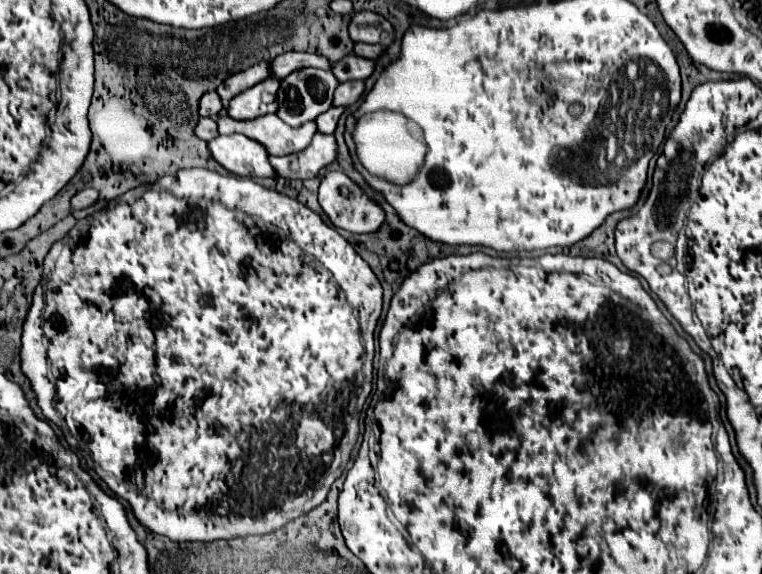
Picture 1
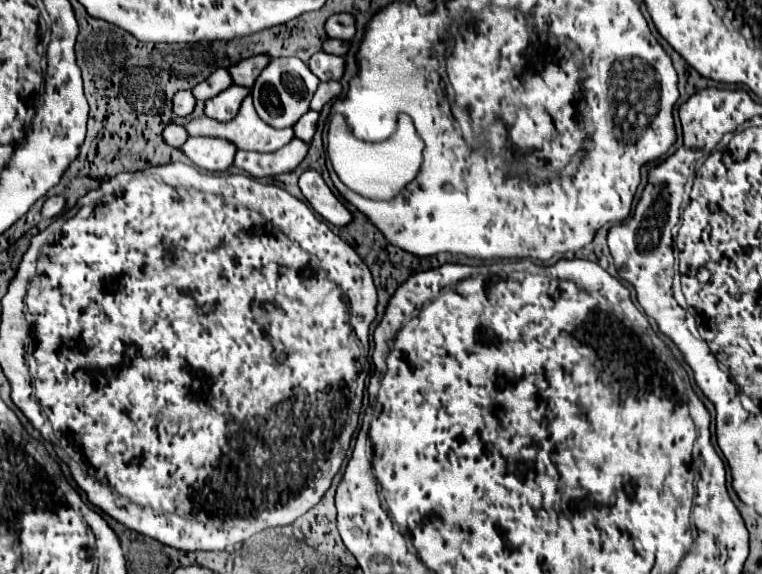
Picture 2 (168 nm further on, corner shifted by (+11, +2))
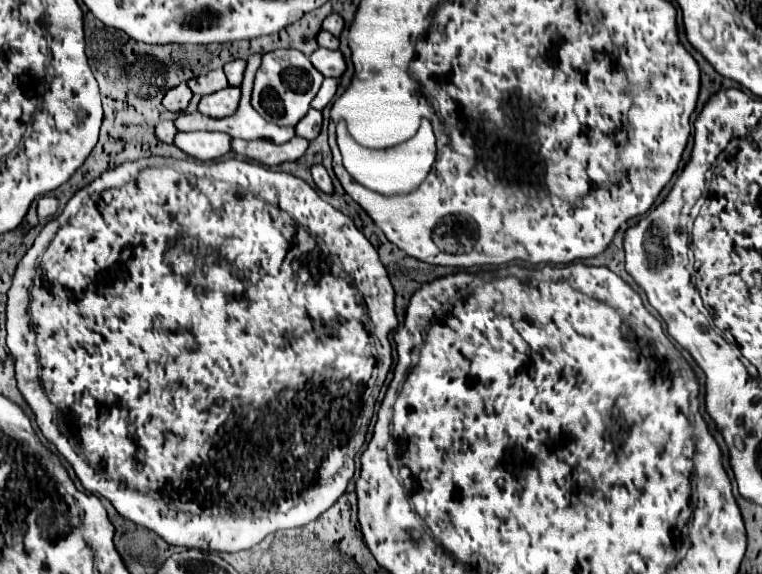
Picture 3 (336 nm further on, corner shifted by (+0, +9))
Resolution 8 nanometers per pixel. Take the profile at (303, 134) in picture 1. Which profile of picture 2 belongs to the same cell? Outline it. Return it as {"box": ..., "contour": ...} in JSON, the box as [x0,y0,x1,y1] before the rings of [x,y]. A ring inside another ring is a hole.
{"box":[186,98,294,152],"contour":[[[246,98],[242,102],[242,108],[238,112],[238,116],[230,122],[218,122],[218,120],[212,120],[208,116],[200,116],[200,118],[194,118],[186,124],[186,130],[190,136],[216,136],[216,138],[224,138],[224,140],[230,140],[234,142],[240,150],[254,150],[254,152],[276,152],[278,148],[286,146],[292,138],[294,138],[294,128],[284,128],[284,130],[276,130],[272,126],[268,126],[254,110],[252,106],[252,98]]]}

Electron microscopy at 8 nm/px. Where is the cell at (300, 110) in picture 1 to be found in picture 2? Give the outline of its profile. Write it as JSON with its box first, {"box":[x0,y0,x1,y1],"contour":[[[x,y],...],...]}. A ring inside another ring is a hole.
{"box":[254,58,320,128],"contour":[[[274,58],[258,76],[254,84],[254,106],[258,116],[270,124],[272,128],[288,128],[294,126],[302,114],[310,110],[312,94],[316,92],[320,78],[316,78],[310,68],[298,58]]]}

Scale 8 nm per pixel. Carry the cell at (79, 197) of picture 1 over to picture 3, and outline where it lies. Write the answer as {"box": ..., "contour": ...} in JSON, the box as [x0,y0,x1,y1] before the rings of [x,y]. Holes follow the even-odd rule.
{"box":[37,197,57,219],"contour":[[[41,197],[37,201],[37,217],[39,219],[47,219],[53,217],[57,211],[57,199],[55,197]]]}

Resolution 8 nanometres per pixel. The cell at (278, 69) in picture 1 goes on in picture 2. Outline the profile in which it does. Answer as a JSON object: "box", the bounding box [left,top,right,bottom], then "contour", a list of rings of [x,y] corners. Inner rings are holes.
{"box":[230,54,268,86],"contour":[[[258,54],[258,56],[252,56],[252,58],[246,58],[234,66],[230,66],[230,74],[232,74],[232,80],[234,84],[240,84],[240,86],[252,86],[252,82],[256,82],[256,78],[260,76],[260,70],[264,70],[264,64],[268,64],[268,56],[264,54]]]}

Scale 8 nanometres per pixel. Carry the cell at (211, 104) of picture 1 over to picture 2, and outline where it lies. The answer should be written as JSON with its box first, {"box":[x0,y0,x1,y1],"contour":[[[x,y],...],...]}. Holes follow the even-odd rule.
{"box":[174,90,196,116],"contour":[[[180,90],[180,94],[174,96],[174,114],[176,116],[190,116],[194,112],[196,98],[190,90]]]}

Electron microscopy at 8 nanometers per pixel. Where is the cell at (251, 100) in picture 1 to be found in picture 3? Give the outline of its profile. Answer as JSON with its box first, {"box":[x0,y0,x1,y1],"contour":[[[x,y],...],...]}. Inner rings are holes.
{"box":[197,87,241,119],"contour":[[[225,87],[219,93],[211,93],[211,95],[201,97],[197,109],[203,115],[215,117],[215,119],[229,117],[229,115],[235,113],[235,109],[239,105],[239,99],[241,99],[241,89],[239,87]]]}

